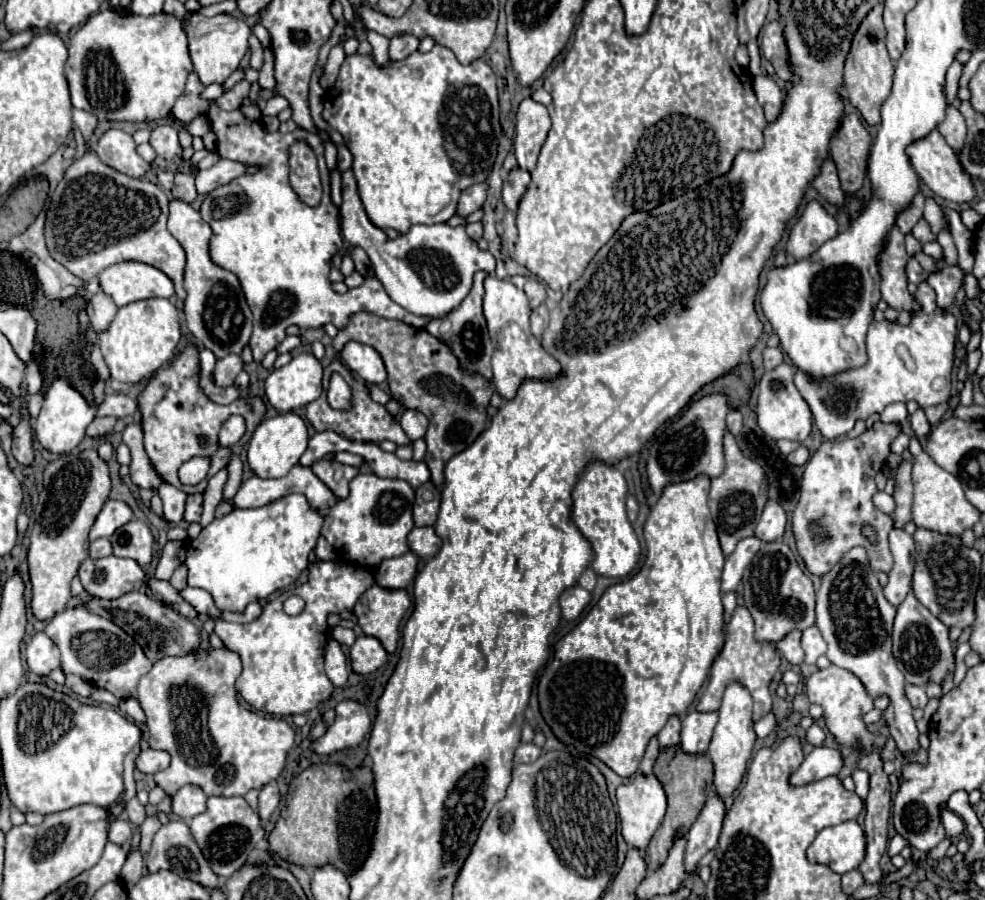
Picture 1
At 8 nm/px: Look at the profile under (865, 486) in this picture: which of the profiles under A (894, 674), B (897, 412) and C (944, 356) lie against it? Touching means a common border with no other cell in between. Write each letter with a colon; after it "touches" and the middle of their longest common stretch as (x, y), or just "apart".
A: touches (846, 553)
B: touches (891, 422)
C: touches (835, 438)

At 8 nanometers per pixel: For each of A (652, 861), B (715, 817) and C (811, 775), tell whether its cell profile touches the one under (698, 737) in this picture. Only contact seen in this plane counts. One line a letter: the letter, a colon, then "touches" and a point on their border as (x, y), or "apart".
A: touches (694, 754)
B: apart
C: apart

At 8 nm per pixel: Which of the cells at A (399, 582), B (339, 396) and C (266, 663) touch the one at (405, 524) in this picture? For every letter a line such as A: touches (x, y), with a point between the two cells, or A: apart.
A: touches (390, 557)
B: apart
C: touches (354, 565)

